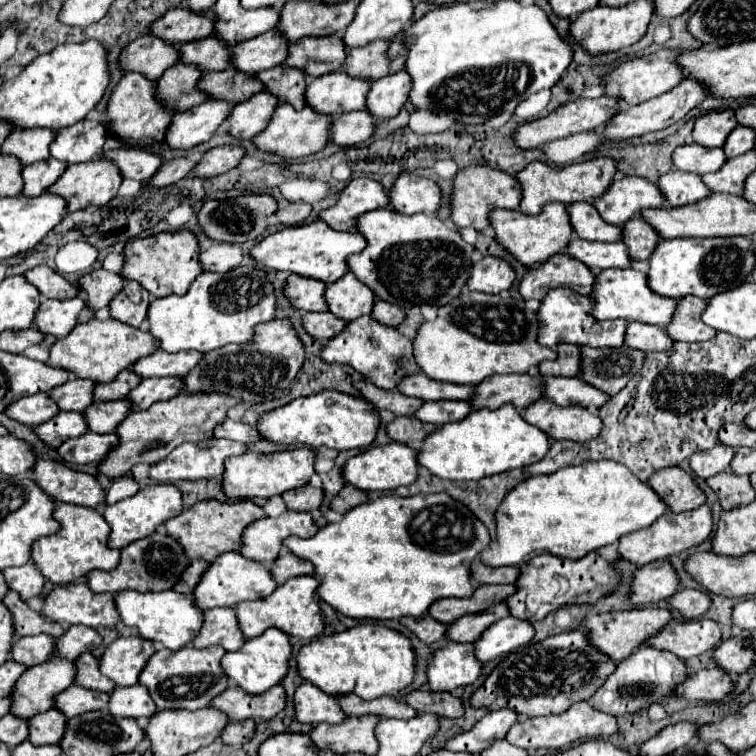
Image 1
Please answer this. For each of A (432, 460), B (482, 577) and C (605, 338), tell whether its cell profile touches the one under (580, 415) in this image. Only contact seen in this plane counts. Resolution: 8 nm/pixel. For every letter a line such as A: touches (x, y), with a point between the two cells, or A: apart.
A: touches (535, 426)
B: apart
C: apart

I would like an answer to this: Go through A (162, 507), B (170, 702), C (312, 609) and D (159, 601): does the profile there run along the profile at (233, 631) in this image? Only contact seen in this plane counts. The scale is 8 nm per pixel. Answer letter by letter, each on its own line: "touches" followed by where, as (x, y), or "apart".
A: apart
B: touches (209, 646)
C: touches (238, 623)
D: touches (199, 628)

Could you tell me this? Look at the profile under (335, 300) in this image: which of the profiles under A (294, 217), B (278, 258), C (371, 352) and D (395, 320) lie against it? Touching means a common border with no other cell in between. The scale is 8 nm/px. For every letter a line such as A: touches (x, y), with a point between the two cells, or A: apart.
A: apart
B: touches (338, 278)
C: touches (359, 316)
D: touches (373, 306)

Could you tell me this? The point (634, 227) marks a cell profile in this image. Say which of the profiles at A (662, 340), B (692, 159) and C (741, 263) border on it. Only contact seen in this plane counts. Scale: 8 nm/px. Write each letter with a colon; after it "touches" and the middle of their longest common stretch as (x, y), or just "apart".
A: apart
B: apart
C: touches (654, 249)

